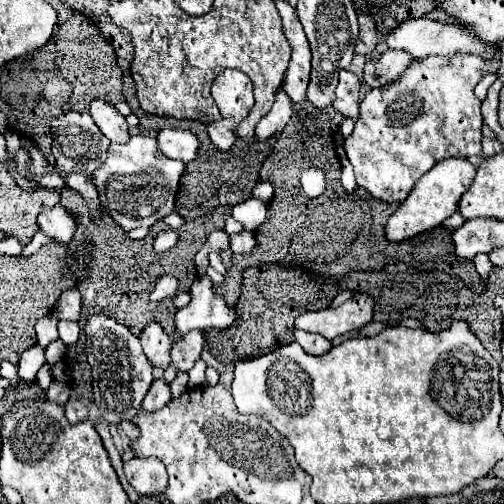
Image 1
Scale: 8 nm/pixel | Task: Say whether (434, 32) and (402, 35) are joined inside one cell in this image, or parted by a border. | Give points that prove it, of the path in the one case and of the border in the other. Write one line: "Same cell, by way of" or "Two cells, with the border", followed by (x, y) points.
Same cell, by way of (418, 36)

